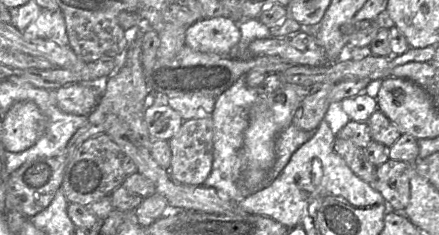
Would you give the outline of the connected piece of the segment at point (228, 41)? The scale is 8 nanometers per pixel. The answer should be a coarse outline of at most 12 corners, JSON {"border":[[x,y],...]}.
{"border":[[203,18],[185,46],[229,56],[240,38],[230,18]]}

